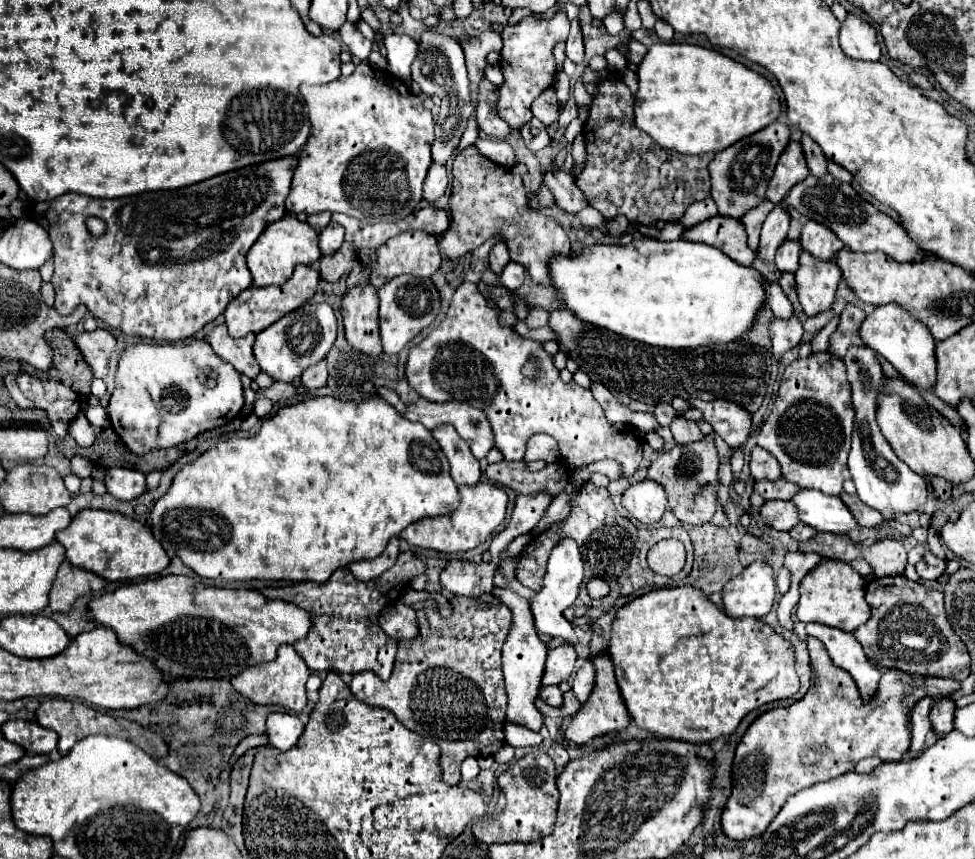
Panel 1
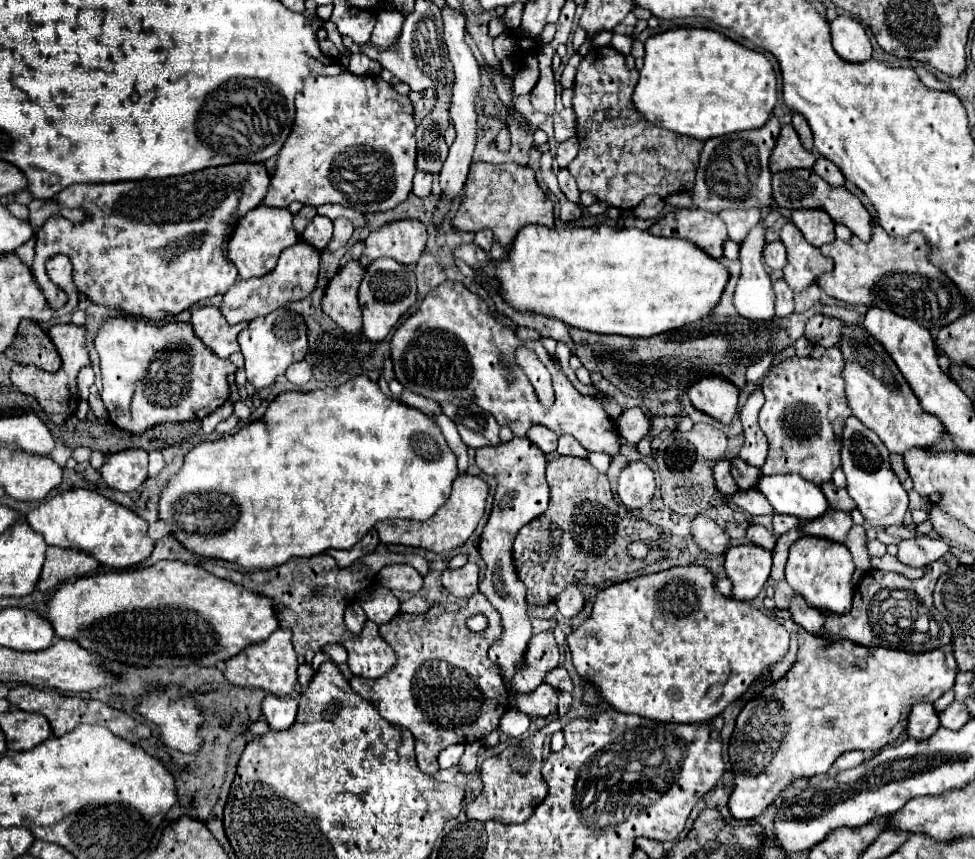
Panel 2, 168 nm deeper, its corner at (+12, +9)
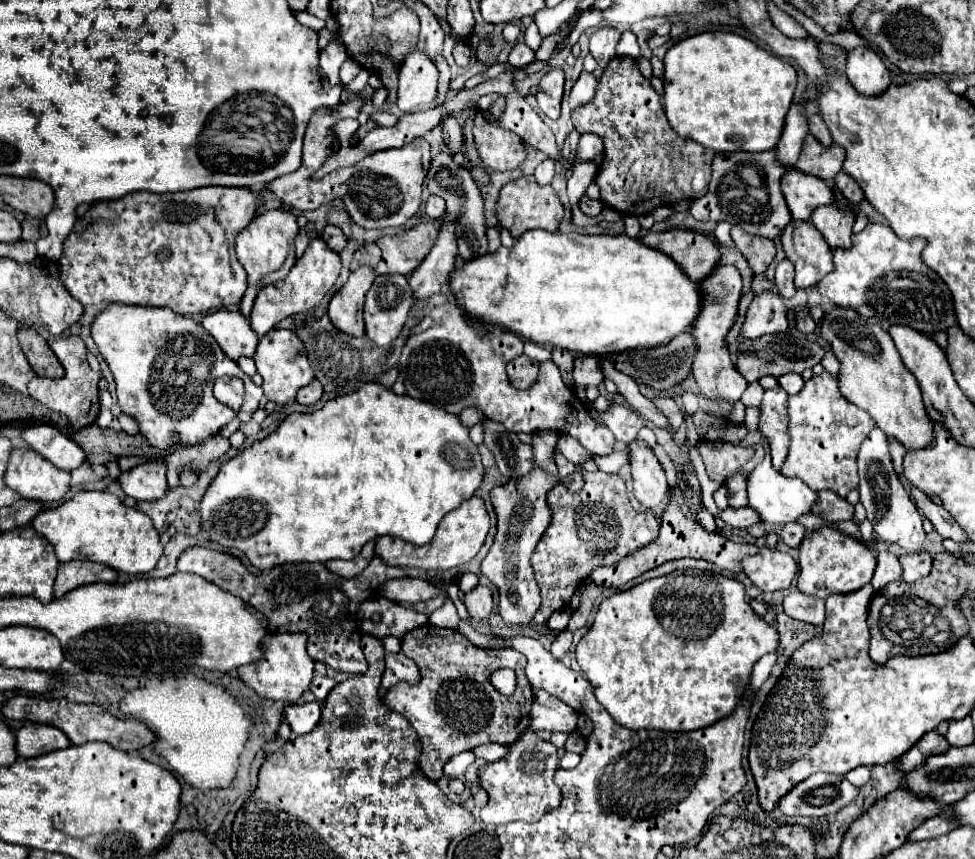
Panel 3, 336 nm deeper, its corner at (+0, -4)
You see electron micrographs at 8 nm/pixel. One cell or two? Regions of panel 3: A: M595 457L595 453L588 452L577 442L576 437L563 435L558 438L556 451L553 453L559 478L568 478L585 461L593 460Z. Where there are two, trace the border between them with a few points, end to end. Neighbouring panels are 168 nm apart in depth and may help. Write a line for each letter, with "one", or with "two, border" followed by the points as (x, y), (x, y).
A: two, border (556, 451), (560, 451), (566, 459), (577, 467)

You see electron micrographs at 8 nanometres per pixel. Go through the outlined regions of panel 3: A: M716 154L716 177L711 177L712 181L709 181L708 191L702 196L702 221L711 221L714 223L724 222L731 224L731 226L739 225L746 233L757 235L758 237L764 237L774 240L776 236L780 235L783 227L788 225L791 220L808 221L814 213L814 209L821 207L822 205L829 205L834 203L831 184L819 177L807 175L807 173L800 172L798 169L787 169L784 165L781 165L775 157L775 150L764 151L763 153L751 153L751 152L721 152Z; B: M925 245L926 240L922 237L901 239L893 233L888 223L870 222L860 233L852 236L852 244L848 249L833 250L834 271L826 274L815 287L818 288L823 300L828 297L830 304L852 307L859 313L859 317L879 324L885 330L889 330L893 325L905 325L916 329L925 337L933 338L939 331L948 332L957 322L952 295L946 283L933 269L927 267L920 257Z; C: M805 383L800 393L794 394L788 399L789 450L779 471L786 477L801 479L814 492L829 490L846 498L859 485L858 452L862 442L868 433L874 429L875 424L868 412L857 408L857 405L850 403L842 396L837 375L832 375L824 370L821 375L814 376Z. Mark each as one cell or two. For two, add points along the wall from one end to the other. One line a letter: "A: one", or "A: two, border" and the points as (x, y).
A: two, border (787, 169), (780, 177), (779, 185), (780, 192), (793, 219)
B: one
C: one

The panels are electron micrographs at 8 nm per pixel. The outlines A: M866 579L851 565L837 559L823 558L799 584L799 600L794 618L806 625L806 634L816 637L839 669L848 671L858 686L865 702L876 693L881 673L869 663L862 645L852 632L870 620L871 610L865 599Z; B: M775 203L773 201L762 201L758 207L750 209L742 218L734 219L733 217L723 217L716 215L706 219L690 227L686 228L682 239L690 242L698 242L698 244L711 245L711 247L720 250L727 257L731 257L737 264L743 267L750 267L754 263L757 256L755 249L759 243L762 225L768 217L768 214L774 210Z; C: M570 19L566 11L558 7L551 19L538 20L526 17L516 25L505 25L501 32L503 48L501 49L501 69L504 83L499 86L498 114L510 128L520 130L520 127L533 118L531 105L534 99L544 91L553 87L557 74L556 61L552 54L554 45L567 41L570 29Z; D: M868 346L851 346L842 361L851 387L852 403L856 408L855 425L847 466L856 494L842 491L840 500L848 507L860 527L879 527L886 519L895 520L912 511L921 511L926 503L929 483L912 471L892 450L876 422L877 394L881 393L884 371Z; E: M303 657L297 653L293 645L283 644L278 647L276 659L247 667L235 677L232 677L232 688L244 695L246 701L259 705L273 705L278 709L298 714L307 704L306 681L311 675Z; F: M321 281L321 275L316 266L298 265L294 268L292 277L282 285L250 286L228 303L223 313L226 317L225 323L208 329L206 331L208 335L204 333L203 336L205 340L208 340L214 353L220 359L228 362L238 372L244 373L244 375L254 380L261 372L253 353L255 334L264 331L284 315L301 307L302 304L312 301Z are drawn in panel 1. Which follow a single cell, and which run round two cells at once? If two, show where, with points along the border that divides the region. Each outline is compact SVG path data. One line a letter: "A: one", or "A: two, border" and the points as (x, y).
A: two, border (806, 624), (808, 622), (820, 622), (851, 632)
B: two, border (739, 220), (744, 228), (746, 244), (754, 250)
C: one
D: two, border (855, 495), (870, 506), (884, 519)
E: one
F: two, border (225, 323), (227, 331), (236, 338), (248, 332), (255, 333)

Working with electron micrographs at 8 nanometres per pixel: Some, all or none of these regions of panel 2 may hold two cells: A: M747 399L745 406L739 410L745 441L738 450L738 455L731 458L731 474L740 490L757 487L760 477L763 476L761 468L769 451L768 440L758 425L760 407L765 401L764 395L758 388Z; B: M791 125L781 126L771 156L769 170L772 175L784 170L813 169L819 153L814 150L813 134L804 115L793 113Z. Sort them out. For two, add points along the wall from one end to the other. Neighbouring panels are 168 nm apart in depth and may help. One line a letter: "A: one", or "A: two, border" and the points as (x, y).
A: two, border (736, 455), (748, 463), (760, 469)
B: two, border (791, 124), (800, 143), (805, 148), (813, 150)

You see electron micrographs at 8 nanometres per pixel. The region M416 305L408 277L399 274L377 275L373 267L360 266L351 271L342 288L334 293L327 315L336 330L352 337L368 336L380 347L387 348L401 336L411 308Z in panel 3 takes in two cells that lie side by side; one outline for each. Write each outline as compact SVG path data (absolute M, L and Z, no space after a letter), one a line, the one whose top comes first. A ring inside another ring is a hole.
M357 267L350 272L342 288L334 293L327 315L336 330L356 338L365 336L364 300L376 276L373 267Z
M399 274L377 275L364 300L365 336L368 336L373 344L387 348L387 345L391 345L396 338L401 336L406 318L414 305L416 302L413 299L407 276Z

